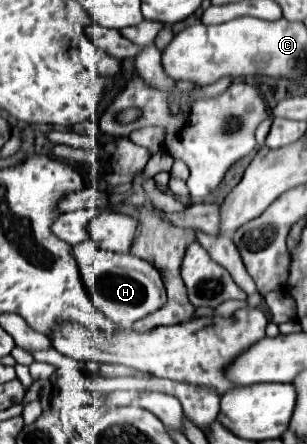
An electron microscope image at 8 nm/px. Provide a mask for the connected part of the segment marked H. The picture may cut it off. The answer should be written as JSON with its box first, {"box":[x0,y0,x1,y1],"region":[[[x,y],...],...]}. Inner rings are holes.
{"box":[73,240,167,326],"region":[[[91,240],[81,242],[79,246],[73,246],[73,256],[79,264],[79,272],[81,272],[85,288],[89,290],[89,298],[93,306],[119,326],[131,326],[139,318],[159,310],[163,302],[167,300],[161,276],[157,274],[155,268],[147,266],[145,260],[127,256],[127,254],[113,254],[109,250],[97,248]],[[131,264],[135,266],[135,270],[125,268]]]}

